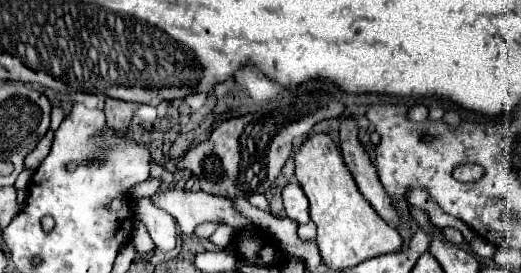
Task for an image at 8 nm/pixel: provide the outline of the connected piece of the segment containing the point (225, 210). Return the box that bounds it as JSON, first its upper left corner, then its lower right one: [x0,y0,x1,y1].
[151,189,255,237]

